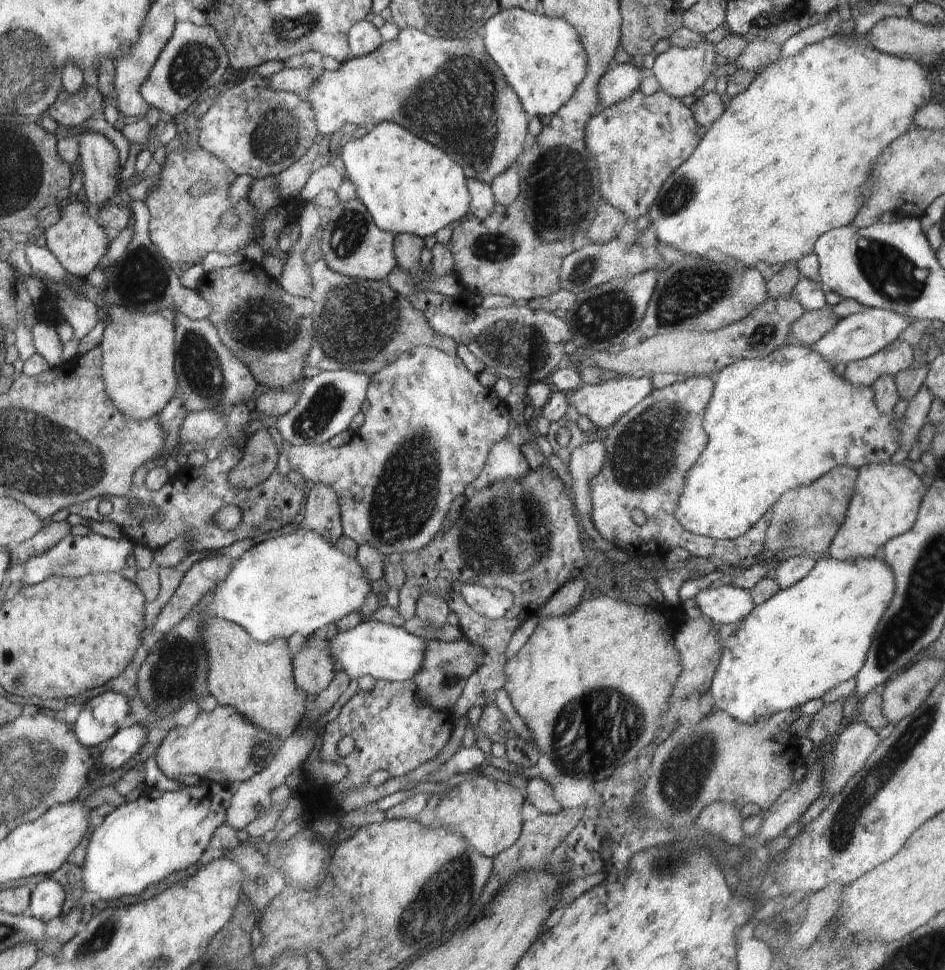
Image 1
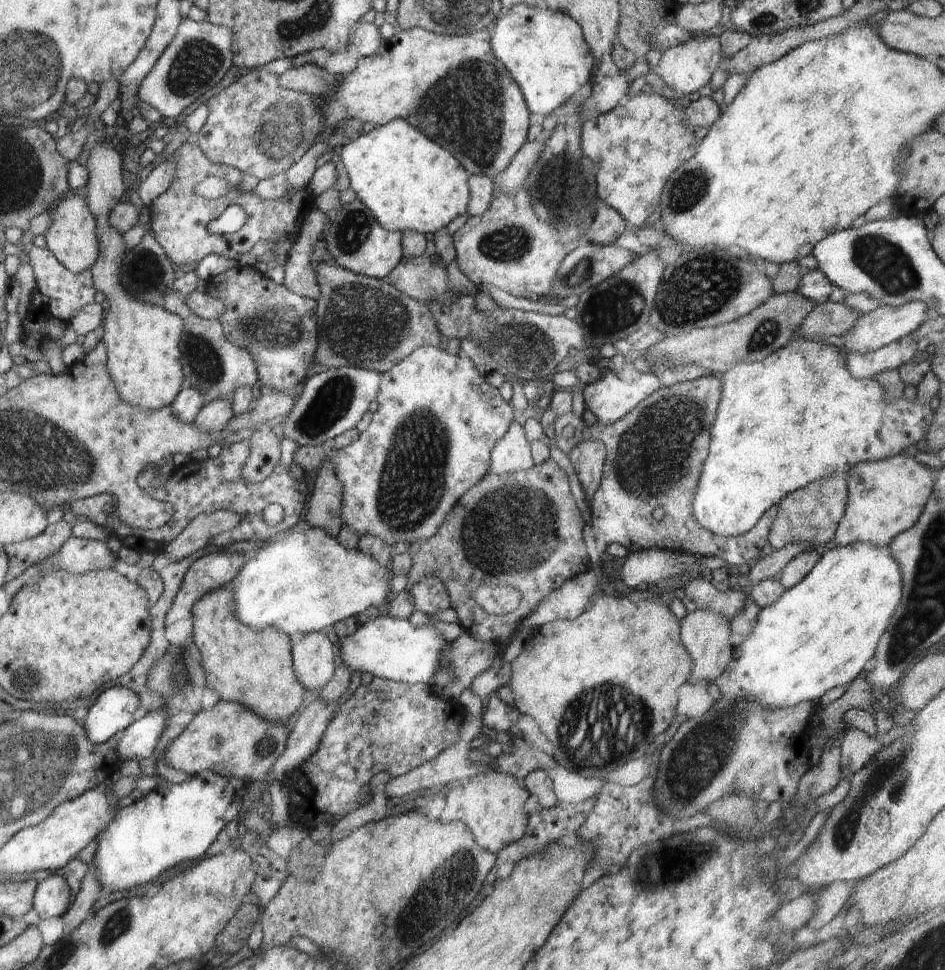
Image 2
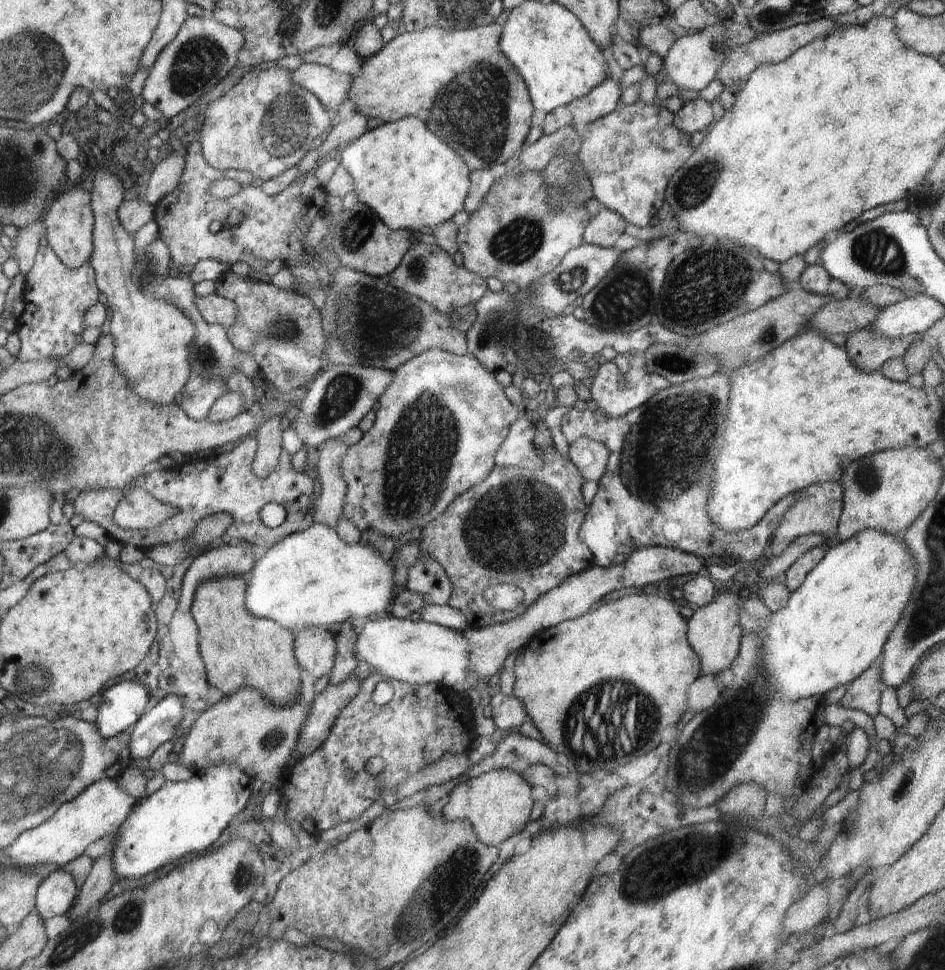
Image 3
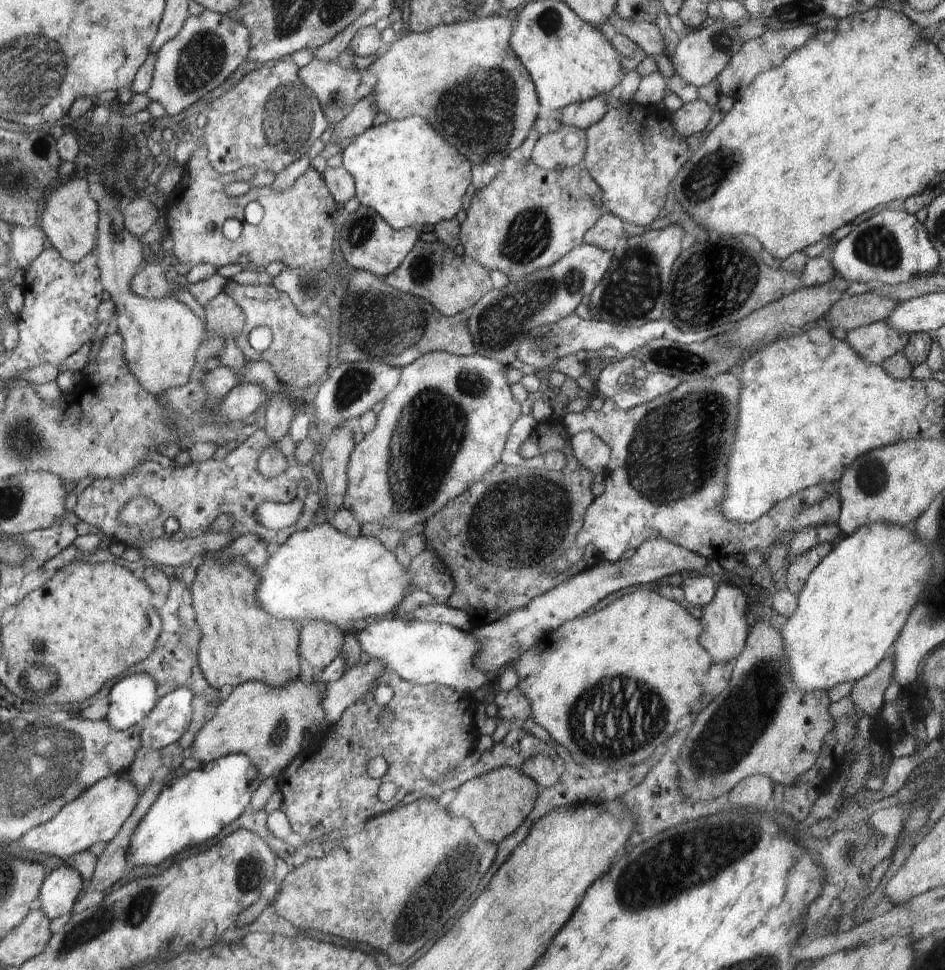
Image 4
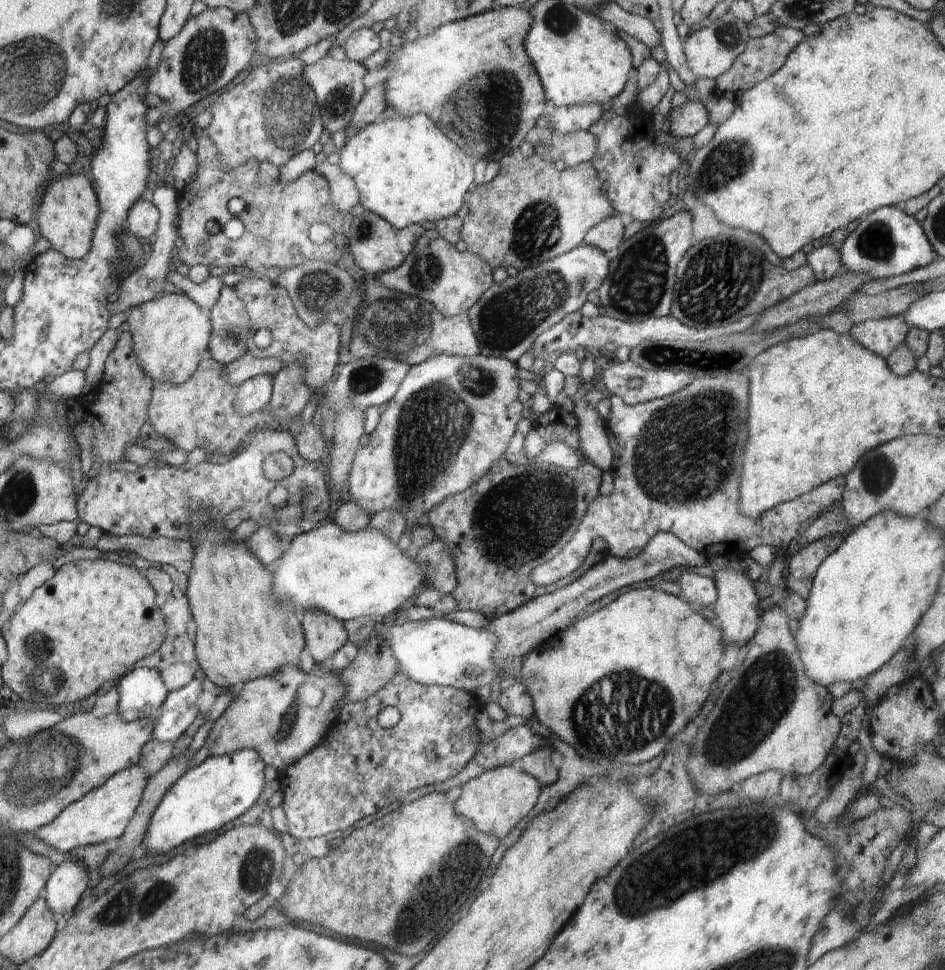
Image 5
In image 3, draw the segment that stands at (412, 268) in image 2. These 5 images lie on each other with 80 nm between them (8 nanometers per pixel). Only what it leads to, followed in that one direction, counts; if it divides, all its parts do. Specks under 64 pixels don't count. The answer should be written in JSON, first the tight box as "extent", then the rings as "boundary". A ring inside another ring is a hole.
{"extent":[387,241,489,315],"boundary":[[[423,241],[413,242],[402,263],[387,279],[391,286],[407,294],[416,296],[436,308],[442,315],[452,314],[468,304],[476,304],[489,291],[487,280],[478,274],[468,272],[464,266],[456,266],[453,256],[448,256],[437,243],[425,244]]]}

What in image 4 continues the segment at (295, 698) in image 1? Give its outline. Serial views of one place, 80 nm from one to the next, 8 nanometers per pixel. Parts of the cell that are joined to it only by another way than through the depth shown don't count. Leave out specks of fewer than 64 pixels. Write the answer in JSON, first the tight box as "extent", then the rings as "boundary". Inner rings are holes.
{"extent":[190,553,301,689],"boundary":[[[212,553],[204,555],[202,566],[198,566],[190,595],[195,611],[196,624],[200,630],[200,646],[197,664],[204,679],[214,688],[224,685],[235,689],[247,682],[262,682],[270,688],[286,688],[288,682],[296,680],[300,674],[301,658],[298,656],[298,628],[292,620],[278,620],[264,612],[256,602],[256,592],[260,586],[260,576],[244,560],[218,560]]]}

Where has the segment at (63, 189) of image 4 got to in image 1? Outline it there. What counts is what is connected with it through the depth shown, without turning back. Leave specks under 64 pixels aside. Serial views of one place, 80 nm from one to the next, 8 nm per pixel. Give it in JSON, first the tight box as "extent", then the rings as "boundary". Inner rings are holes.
{"extent":[43,202,108,280],"boundary":[[[82,202],[62,206],[62,218],[53,226],[43,229],[46,234],[47,248],[54,254],[58,263],[68,274],[84,280],[100,264],[102,256],[108,250],[108,238],[98,222],[88,214]]]}

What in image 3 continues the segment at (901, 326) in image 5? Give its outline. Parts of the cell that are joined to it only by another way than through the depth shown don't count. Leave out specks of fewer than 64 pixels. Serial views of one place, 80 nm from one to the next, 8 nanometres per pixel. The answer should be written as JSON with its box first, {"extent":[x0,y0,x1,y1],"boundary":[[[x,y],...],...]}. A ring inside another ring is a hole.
{"extent":[846,329,919,372],"boundary":[[[870,329],[849,334],[846,352],[849,360],[862,372],[878,371],[890,360],[903,359],[919,335],[907,335],[900,339],[888,339]]]}

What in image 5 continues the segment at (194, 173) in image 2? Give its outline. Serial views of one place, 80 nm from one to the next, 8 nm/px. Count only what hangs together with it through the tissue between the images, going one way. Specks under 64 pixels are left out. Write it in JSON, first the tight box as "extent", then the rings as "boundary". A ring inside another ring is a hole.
{"extent":[177,134,347,271],"boundary":[[[203,134],[197,141],[198,149],[196,158],[198,158],[198,170],[194,180],[184,188],[177,190],[178,208],[180,208],[180,221],[178,222],[178,232],[184,241],[178,251],[178,257],[188,267],[196,265],[206,265],[210,267],[230,268],[252,268],[258,266],[268,270],[272,266],[280,268],[281,271],[295,268],[307,262],[328,262],[328,264],[337,264],[342,254],[347,250],[346,237],[341,237],[340,242],[336,238],[326,241],[322,244],[315,244],[309,238],[309,229],[314,224],[326,225],[326,218],[332,220],[336,214],[336,208],[330,200],[328,194],[328,182],[315,170],[310,170],[302,174],[300,178],[292,182],[284,182],[279,178],[258,184],[258,171],[260,162],[256,159],[248,160],[234,170],[224,170],[218,162],[218,150],[214,142]],[[232,198],[244,200],[246,207],[255,204],[260,207],[263,218],[259,222],[253,222],[248,212],[243,210],[236,215],[244,223],[244,234],[237,240],[231,240],[224,232],[208,234],[206,230],[207,222],[215,222],[220,227],[234,218],[228,210],[228,202]],[[208,243],[206,252],[199,253],[199,246]]]}

